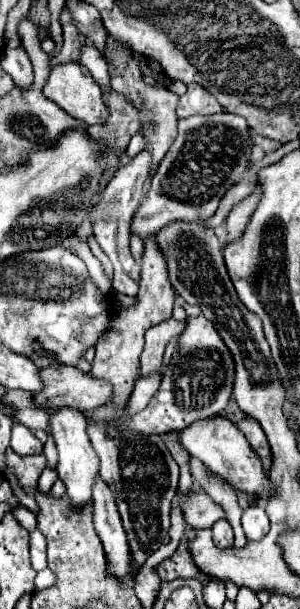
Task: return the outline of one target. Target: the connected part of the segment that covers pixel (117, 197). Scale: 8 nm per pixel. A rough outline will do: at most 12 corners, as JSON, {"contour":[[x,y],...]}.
{"contour":[[151,152],[119,166],[89,212],[113,264],[113,290],[137,296],[141,266],[129,222],[151,174]]}

